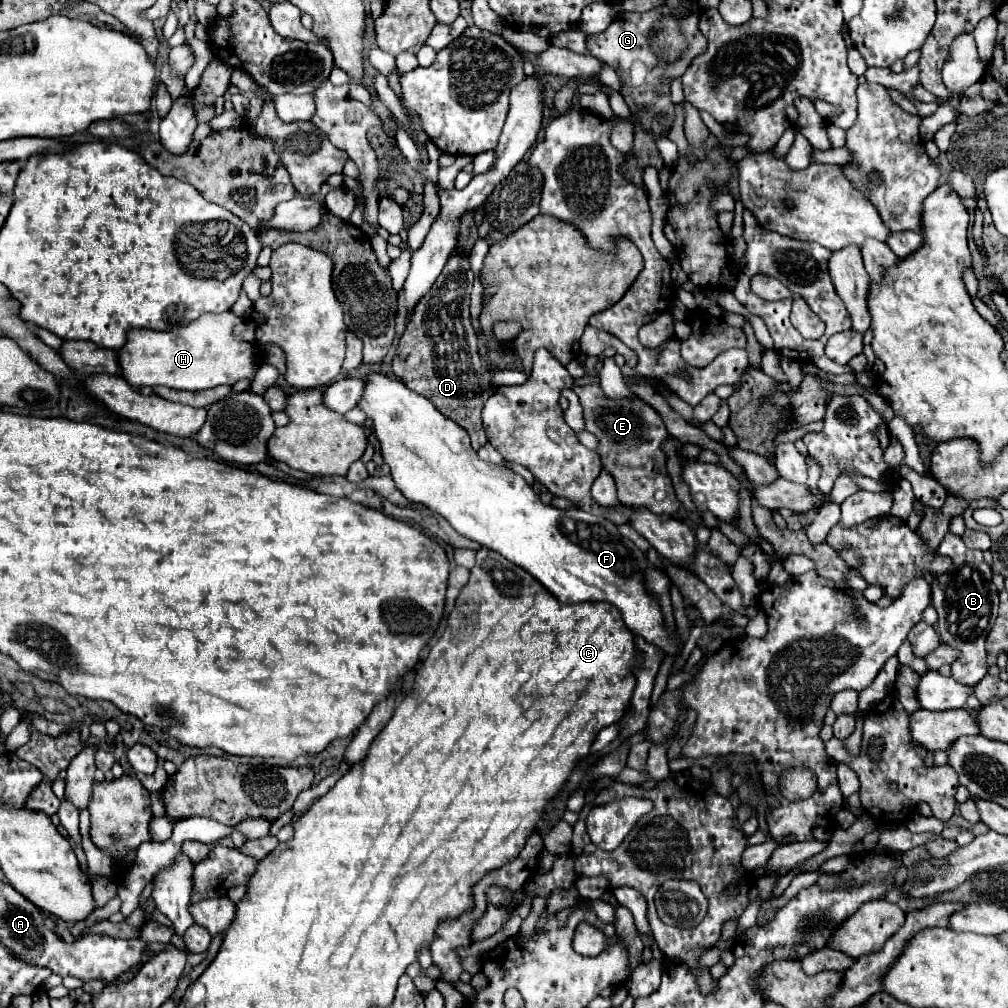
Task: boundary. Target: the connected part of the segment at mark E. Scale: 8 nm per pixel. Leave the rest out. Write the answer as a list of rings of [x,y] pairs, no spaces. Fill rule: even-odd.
[[[574,386],[574,392],[584,408],[586,430],[592,432],[600,442],[598,454],[602,458],[602,468],[608,470],[616,480],[618,500],[624,506],[648,506],[658,514],[674,514],[680,508],[680,502],[676,500],[672,480],[666,472],[662,444],[668,438],[668,432],[660,414],[646,402],[608,400],[596,386]],[[660,490],[666,492],[664,500],[656,500],[656,492]]]

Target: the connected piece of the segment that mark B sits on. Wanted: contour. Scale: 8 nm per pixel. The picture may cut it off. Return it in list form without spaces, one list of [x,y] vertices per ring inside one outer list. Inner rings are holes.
[[[948,532],[936,554],[952,560],[950,574],[928,576],[928,584],[932,586],[932,606],[938,612],[938,634],[950,648],[960,648],[960,656],[952,662],[952,678],[960,684],[972,686],[988,672],[984,640],[998,616],[998,590],[992,584],[992,570],[984,562],[982,552],[968,550],[960,536]]]

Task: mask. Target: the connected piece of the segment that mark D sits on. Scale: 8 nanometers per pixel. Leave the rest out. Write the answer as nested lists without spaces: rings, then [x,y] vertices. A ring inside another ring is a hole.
[[[460,250],[452,252],[436,284],[428,290],[428,296],[410,312],[392,360],[392,372],[410,390],[428,398],[444,416],[466,428],[472,438],[472,448],[478,450],[488,442],[482,428],[482,406],[498,388],[492,386],[494,370],[484,368],[478,354],[478,336],[470,318],[472,284],[470,254],[462,254]]]

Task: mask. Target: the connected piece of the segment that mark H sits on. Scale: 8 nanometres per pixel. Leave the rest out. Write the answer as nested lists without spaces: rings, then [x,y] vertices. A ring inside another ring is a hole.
[[[232,312],[204,314],[188,326],[156,332],[156,330],[128,330],[124,348],[118,350],[122,378],[134,386],[168,386],[176,390],[206,390],[220,384],[236,384],[242,378],[254,376],[256,358],[260,360],[260,346],[254,340],[256,324],[252,318],[238,318]]]

